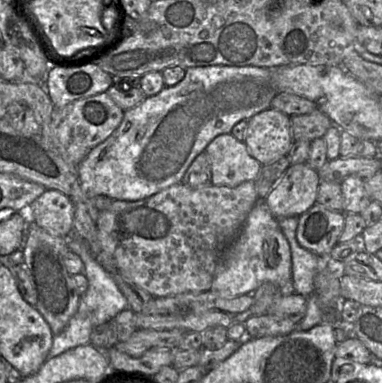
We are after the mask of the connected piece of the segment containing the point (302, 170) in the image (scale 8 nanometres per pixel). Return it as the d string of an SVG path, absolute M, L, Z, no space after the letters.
M307 163L291 165L261 201L275 218L299 217L316 203L320 183L317 171Z

